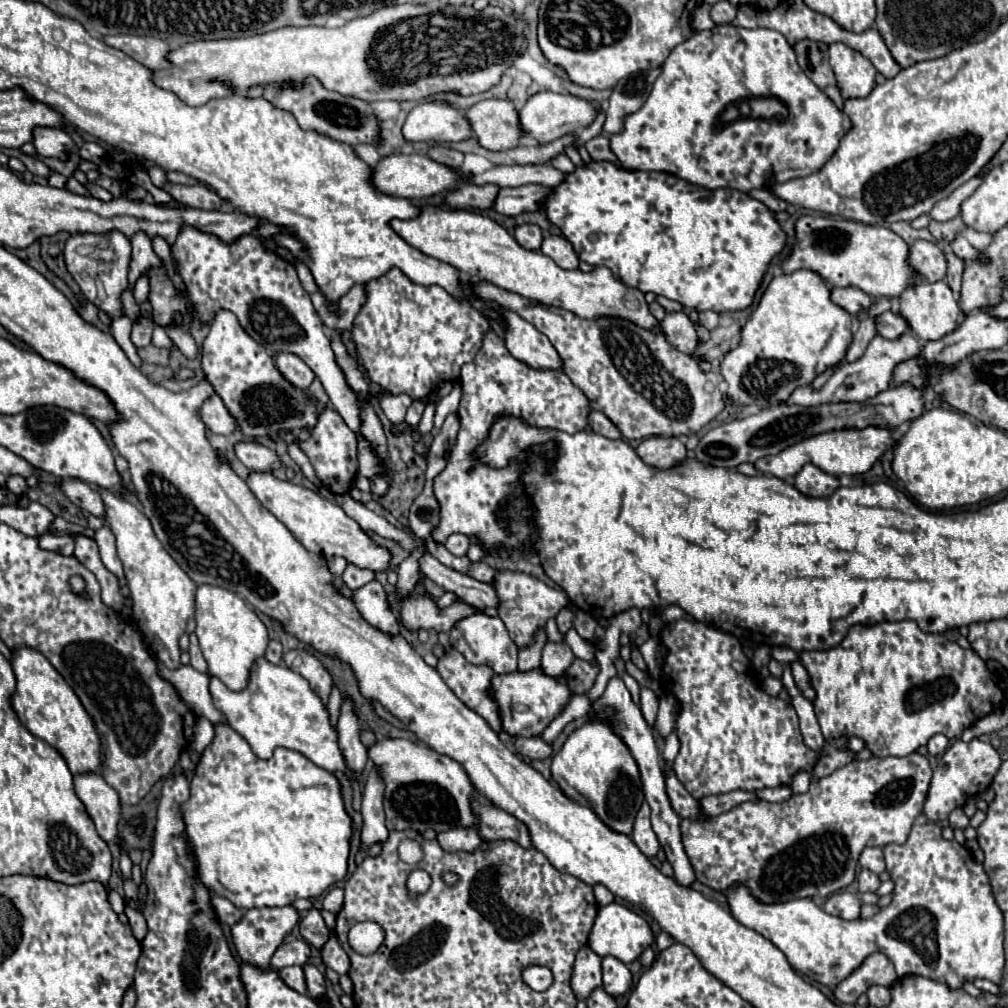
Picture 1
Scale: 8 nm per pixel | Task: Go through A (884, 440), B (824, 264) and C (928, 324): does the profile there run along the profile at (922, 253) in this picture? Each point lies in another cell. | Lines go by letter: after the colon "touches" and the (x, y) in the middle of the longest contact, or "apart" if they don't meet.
A: apart
B: touches (912, 266)
C: touches (934, 282)

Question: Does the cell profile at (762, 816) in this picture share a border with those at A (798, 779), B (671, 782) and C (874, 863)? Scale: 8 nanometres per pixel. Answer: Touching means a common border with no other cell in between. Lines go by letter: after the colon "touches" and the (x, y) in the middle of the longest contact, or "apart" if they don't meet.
A: touches (804, 792)
B: touches (691, 817)
C: touches (865, 848)

